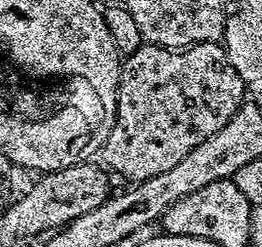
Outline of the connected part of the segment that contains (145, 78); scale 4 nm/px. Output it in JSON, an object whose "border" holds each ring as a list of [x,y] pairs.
{"border":[[[199,42],[183,48],[142,44],[123,59],[120,67],[116,121],[112,123],[112,131],[102,147],[103,165],[113,175],[121,174],[129,178],[132,184],[158,176],[182,160],[186,152],[202,144],[202,140],[214,136],[214,132],[223,128],[245,98],[244,81],[236,75],[234,64],[230,64],[228,52],[220,42]]]}

